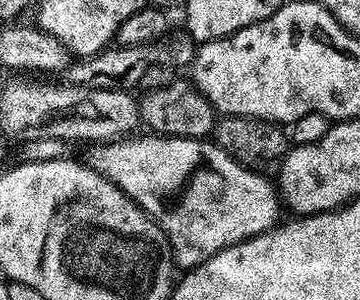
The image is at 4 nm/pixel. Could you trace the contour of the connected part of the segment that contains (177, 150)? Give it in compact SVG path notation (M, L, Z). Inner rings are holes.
M148 136L135 140L117 140L103 147L104 158L94 162L108 181L113 182L123 194L133 198L148 215L160 225L168 237L172 261L181 271L195 270L218 252L234 244L264 234L281 221L282 199L277 187L264 179L263 173L248 169L212 140L199 138L170 138Z

